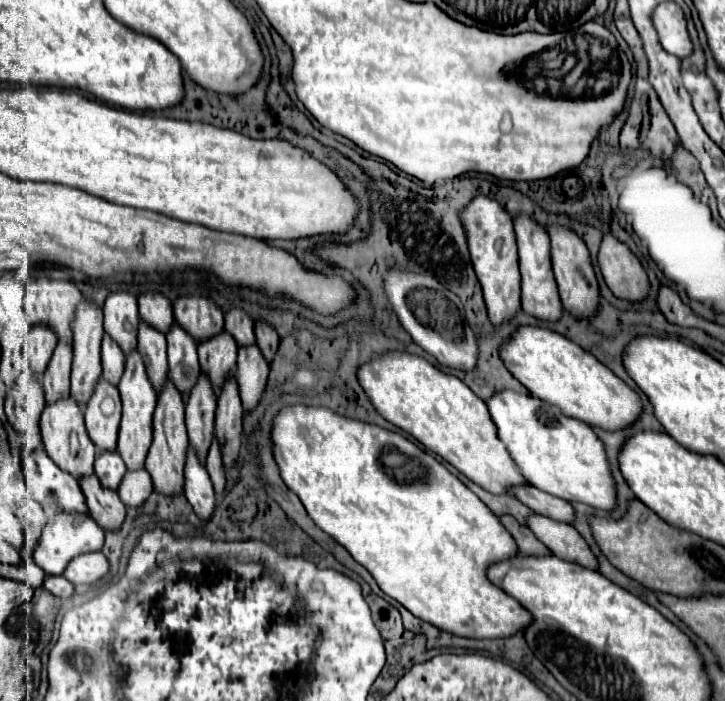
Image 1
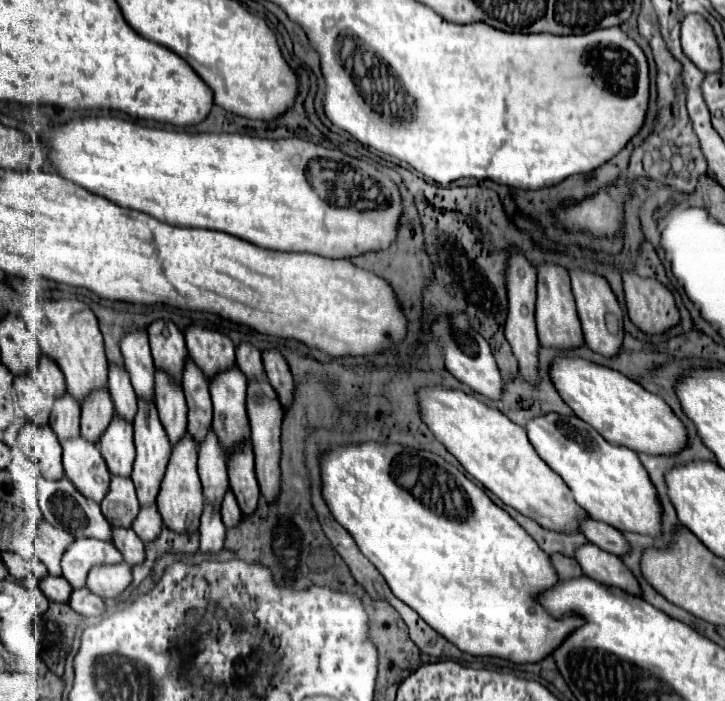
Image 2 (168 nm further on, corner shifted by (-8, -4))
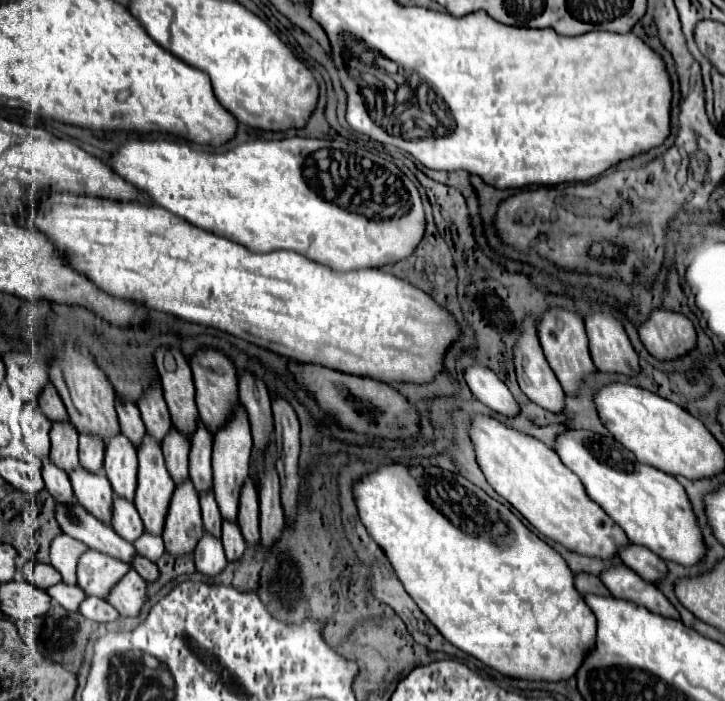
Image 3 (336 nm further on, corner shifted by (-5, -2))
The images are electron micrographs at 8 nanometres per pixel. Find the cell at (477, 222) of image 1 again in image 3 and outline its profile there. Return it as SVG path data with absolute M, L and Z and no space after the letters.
M531 320L523 324L523 334L515 352L515 370L523 394L537 406L561 414L561 406L565 406L565 392L543 356Z

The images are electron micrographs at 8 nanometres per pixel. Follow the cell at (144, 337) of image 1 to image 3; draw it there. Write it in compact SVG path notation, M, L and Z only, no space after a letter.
M171 428L171 432L163 440L165 464L175 484L189 478L189 446L189 440L181 436L175 428Z

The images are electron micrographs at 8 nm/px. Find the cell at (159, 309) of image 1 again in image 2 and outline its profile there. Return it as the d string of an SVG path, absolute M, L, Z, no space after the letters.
M156 320L148 326L148 336L154 364L176 376L176 382L180 382L182 366L188 356L180 328L170 320Z

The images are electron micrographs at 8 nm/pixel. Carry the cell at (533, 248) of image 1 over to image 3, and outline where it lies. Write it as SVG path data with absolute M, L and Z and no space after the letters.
M551 308L549 312L545 312L541 324L539 324L539 342L541 348L545 352L545 358L549 362L549 366L553 368L555 376L559 378L565 394L579 394L581 382L597 372L591 356L589 356L589 344L587 344L587 334L585 334L585 326L583 320L577 314L571 314L567 310L561 308Z

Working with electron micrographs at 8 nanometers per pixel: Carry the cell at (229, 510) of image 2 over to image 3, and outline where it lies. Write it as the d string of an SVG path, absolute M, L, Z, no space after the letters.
M223 522L221 544L225 546L225 556L229 562L235 562L245 552L245 540L243 540L241 530L235 522Z

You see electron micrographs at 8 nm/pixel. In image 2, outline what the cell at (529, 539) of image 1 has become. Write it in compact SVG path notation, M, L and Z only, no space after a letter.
M554 554L554 556L550 556L550 560L552 560L552 566L554 566L556 574L562 580L582 576L582 568L578 566L578 562L574 558L568 558L568 556L562 556L562 554Z

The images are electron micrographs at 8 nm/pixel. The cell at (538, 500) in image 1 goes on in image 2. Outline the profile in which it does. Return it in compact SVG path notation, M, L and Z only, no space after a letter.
M590 516L580 522L580 532L592 544L596 544L598 548L604 548L606 552L612 552L616 556L622 556L628 550L626 540L622 538L622 534L616 528L604 524L604 522L598 522L598 520L590 518Z

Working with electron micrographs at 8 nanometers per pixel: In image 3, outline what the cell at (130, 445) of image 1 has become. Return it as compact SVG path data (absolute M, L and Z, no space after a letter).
M147 434L139 446L139 484L135 494L135 508L145 524L145 532L159 534L165 524L165 510L169 510L169 498L175 484L167 472L161 446Z

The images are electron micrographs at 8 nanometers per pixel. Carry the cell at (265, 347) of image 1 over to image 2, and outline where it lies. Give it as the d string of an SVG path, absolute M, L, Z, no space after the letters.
M264 350L262 362L264 362L264 372L266 372L268 380L272 382L272 388L276 390L282 406L286 408L292 402L294 380L292 380L292 372L290 372L284 356L278 350Z

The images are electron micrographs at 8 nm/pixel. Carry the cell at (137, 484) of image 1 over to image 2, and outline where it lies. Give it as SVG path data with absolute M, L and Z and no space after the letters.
M148 504L148 506L140 506L140 512L136 516L136 520L132 522L132 530L144 540L154 540L158 536L162 528L162 516L156 508L156 504Z

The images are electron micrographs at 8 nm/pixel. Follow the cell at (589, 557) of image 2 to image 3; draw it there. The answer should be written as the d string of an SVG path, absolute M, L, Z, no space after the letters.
M615 566L607 572L603 572L601 580L611 590L611 594L615 598L635 602L635 604L645 606L647 610L651 610L655 614L663 614L665 618L681 620L677 608L663 596L663 592L657 586L645 582L633 570L625 568L625 566Z

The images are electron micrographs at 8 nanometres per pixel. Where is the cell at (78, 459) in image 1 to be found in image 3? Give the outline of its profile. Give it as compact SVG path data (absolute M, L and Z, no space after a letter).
M77 468L69 472L69 480L73 484L75 498L85 510L93 512L95 518L111 526L113 514L113 488L103 472L87 472L85 468Z

